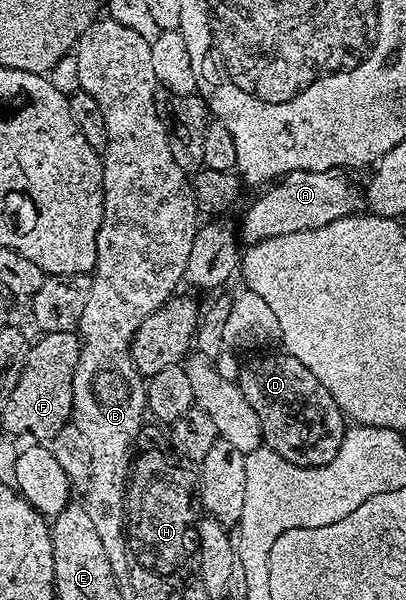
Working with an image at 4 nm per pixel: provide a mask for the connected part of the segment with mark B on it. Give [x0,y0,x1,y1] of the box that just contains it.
[71,16,199,580]

